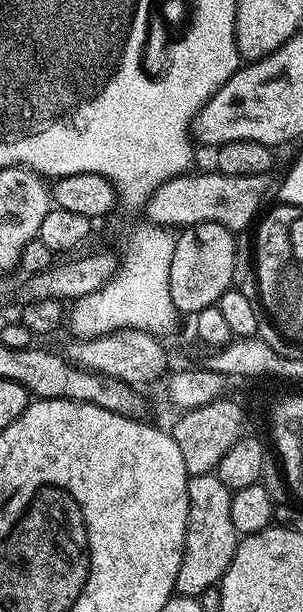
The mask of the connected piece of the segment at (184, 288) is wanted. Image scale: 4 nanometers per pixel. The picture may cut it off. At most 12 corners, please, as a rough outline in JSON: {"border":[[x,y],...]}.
{"border":[[185,226],[171,243],[170,300],[194,316],[233,289],[236,234]]}

